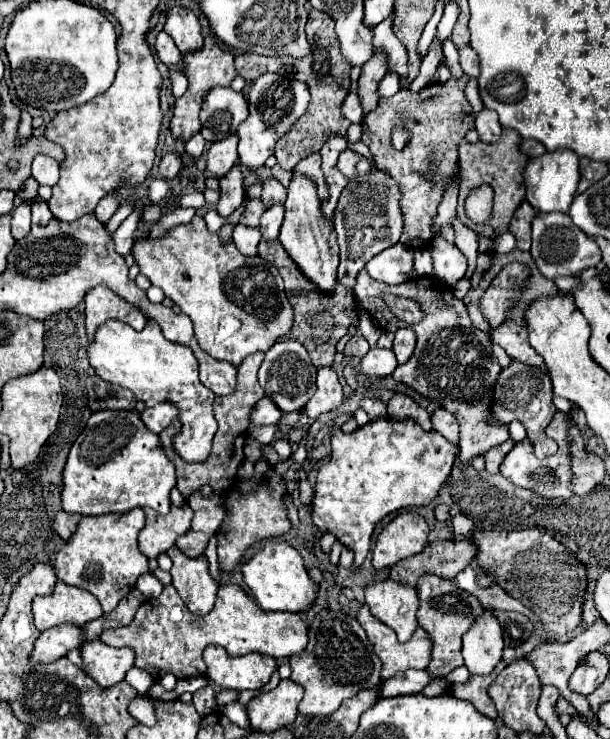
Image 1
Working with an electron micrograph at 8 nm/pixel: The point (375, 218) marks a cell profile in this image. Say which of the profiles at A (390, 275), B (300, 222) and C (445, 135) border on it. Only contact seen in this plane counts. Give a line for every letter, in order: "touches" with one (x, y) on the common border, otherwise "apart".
A: touches (380, 252)
B: touches (338, 249)
C: touches (400, 198)

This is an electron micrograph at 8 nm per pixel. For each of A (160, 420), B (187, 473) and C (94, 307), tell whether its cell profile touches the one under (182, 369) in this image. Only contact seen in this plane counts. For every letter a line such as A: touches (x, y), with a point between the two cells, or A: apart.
A: touches (166, 402)
B: touches (212, 440)
C: touches (121, 322)

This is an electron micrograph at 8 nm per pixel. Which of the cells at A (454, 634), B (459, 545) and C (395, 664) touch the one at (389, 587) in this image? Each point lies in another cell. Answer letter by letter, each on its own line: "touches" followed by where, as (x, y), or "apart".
A: touches (417, 605)
B: touches (401, 582)
C: touches (387, 624)

